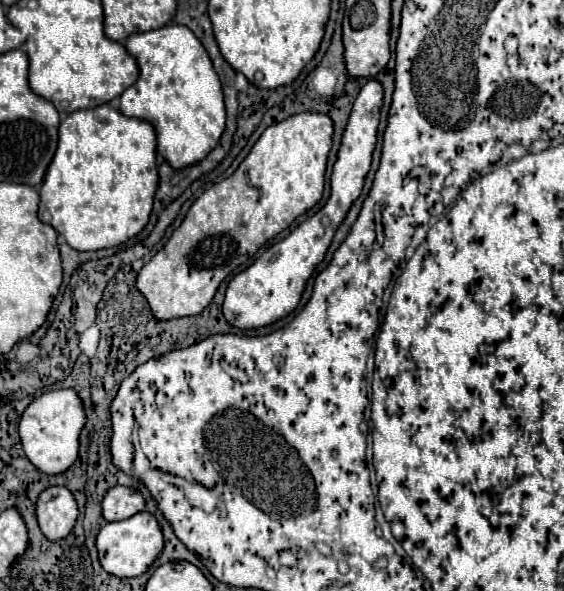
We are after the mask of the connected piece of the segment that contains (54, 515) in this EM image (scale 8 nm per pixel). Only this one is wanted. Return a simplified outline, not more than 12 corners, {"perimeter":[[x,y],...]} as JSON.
{"perimeter":[[49,486],[37,520],[49,540],[65,538],[79,516],[73,492]]}

